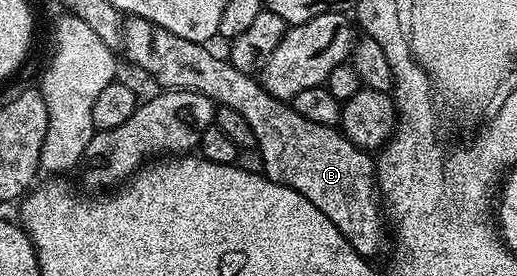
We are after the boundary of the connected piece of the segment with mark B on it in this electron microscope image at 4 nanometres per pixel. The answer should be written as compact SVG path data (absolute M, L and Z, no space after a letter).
M127 17L122 24L122 35L121 35L121 45L127 56L127 58L140 69L144 70L146 73L150 74L162 87L163 89L175 89L175 90L192 90L199 94L205 95L211 98L215 104L218 106L224 106L228 108L233 108L234 112L239 112L243 117L245 117L246 122L250 124L250 128L254 131L256 149L260 154L261 160L261 171L264 176L270 181L278 184L282 184L284 187L290 187L291 190L298 191L302 196L306 197L306 200L310 200L310 204L314 204L314 208L318 208L318 212L322 212L330 220L330 224L334 224L334 228L338 228L338 232L342 232L342 236L346 236L346 240L354 248L354 252L358 252L363 258L372 260L375 259L375 254L379 252L384 246L384 226L386 230L386 218L382 213L382 202L378 197L378 183L376 181L376 164L373 155L369 151L363 150L355 146L353 142L346 137L345 134L341 134L336 126L327 126L326 124L313 124L311 120L305 120L302 116L298 115L298 112L294 112L292 106L287 104L283 99L270 96L266 92L265 88L259 82L257 77L251 74L246 74L240 72L231 64L231 62L225 57L216 56L207 45L201 42L185 40L180 36L174 35L172 32L166 31L154 24L152 21L148 21L145 18L133 18Z

